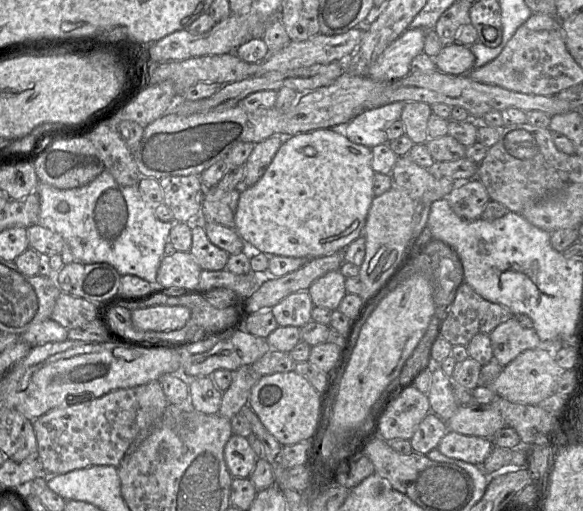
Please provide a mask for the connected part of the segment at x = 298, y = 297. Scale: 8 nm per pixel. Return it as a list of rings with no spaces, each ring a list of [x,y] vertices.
[[[298,291],[284,298],[271,311],[279,326],[302,327],[312,320],[313,307],[308,292]]]

